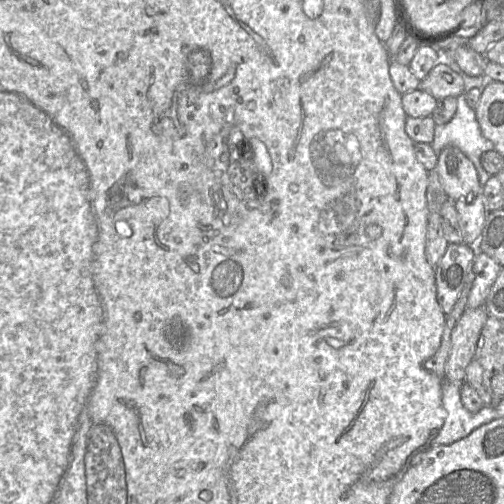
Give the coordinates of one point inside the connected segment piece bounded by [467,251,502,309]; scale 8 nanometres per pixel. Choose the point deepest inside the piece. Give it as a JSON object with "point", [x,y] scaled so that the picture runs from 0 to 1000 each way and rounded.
{"point":[962,534]}

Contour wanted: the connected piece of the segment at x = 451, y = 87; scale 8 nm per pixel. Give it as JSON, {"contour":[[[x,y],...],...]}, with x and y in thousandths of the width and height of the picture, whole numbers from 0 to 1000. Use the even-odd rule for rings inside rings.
{"contour":[[[867,125],[833,161],[831,177],[851,185],[867,198],[887,192],[907,194],[921,183],[921,159],[885,125]]]}

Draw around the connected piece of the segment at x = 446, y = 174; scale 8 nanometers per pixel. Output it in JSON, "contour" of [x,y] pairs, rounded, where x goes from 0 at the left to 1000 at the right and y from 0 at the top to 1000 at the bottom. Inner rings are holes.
{"contour":[[[887,290],[875,298],[863,339],[889,397],[905,399],[956,383],[958,369],[940,325],[907,292]]]}

